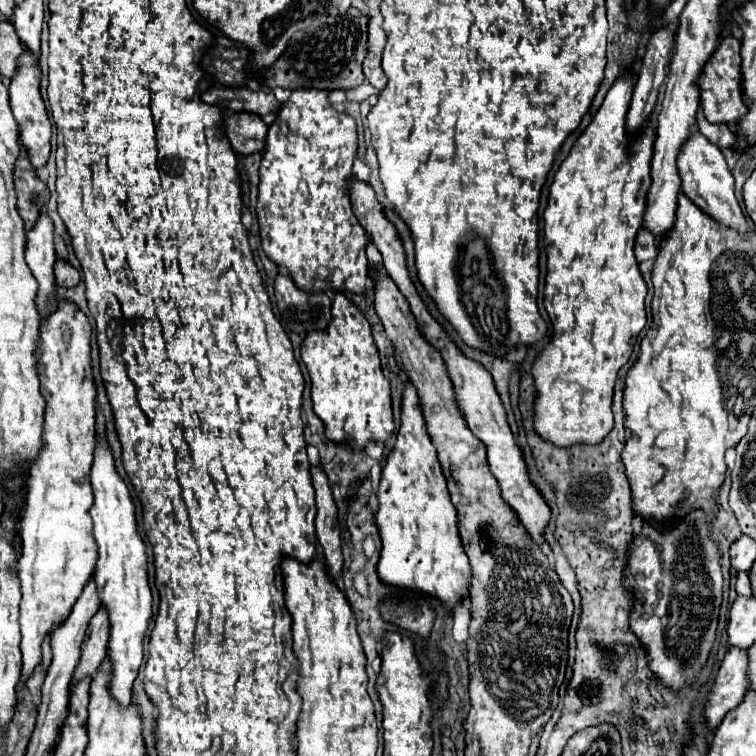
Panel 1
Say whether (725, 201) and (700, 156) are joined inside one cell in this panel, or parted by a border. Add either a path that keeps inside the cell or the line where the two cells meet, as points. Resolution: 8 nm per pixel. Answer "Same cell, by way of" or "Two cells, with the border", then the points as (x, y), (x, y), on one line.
Same cell, by way of (711, 182)

